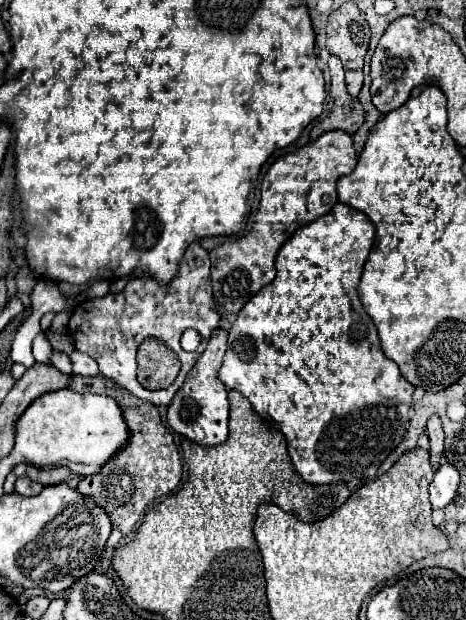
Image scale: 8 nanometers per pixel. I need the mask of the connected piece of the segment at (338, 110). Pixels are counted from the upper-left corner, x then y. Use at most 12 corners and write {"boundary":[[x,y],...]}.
{"boundary":[[328,60],[334,102],[330,116],[312,130],[316,140],[328,130],[354,134],[364,122],[364,108],[346,90],[344,68]]}

